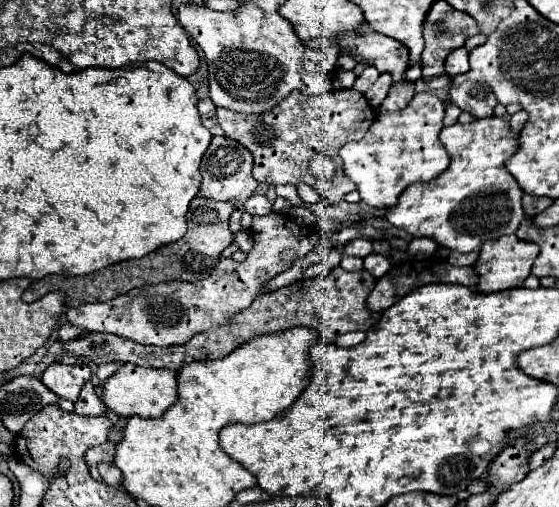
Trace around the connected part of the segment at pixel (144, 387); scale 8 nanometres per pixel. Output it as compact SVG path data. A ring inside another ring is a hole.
M122 364L110 378L104 380L102 384L102 402L106 404L108 410L116 412L122 418L132 418L132 416L140 416L140 418L160 418L168 406L172 406L176 402L178 396L178 388L176 388L176 372L172 370L158 370L158 368L142 368L142 366L134 366L134 364Z

